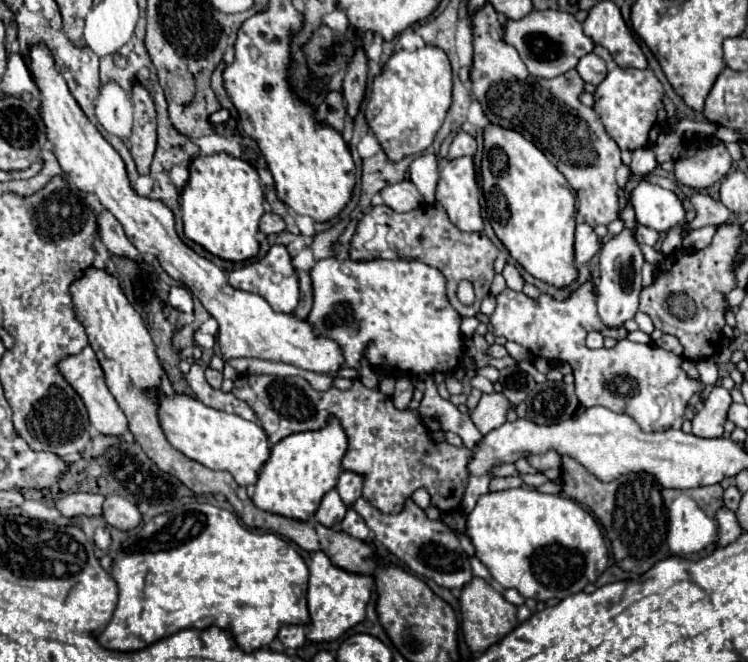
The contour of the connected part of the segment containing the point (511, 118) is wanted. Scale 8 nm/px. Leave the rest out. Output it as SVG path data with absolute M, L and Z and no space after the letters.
M486 3L472 21L474 33L474 65L472 65L472 93L482 103L484 115L490 123L514 129L532 141L548 159L562 171L578 197L576 223L590 227L608 225L618 217L618 183L616 169L622 165L620 149L608 137L600 117L592 107L578 101L584 81L570 69L554 79L538 79L526 71L516 49L502 41L502 25L496 11Z

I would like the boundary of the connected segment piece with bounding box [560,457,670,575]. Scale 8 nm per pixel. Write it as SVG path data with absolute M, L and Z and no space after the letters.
M562 457L562 495L582 503L584 507L588 507L594 517L602 523L606 537L610 539L612 545L612 553L616 559L616 565L624 571L642 575L646 573L656 561L666 559L670 555L668 551L668 543L666 543L666 535L668 535L668 509L664 505L662 499L662 487L656 483L656 479L648 473L630 473L630 475L622 475L620 479L612 481L612 483L600 483L592 473L588 473L578 461L574 461L572 457Z

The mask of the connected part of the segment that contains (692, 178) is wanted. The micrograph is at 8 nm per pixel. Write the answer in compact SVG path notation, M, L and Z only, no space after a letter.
M706 145L690 159L676 159L674 175L680 183L700 191L720 181L730 165L732 161L724 145Z

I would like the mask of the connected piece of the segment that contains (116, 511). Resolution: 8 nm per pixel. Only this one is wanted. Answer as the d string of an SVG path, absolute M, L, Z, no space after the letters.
M120 495L106 497L102 517L106 519L106 523L110 523L112 527L116 527L120 531L130 531L130 529L138 527L142 521L138 507Z

